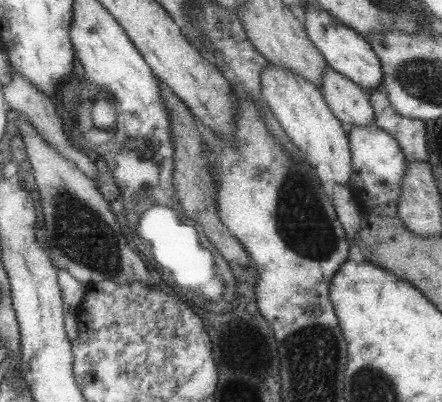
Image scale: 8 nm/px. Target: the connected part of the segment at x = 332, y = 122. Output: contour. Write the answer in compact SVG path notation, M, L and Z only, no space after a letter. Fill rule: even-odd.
M270 62L265 65L265 69L261 69L259 83L259 99L269 106L286 136L305 155L304 161L315 169L315 175L321 184L325 187L331 184L348 187L352 168L346 129L325 103L320 89L297 73L281 69L279 65Z

